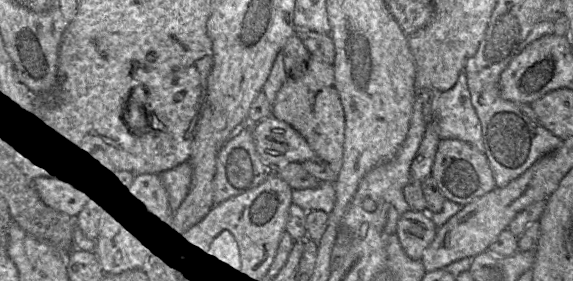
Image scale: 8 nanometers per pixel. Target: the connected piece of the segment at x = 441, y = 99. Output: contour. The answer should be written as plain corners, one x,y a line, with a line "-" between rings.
464,70
451,89
434,98
432,108
440,139
459,139
484,152
481,123
471,102

